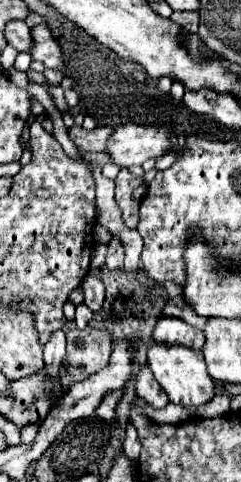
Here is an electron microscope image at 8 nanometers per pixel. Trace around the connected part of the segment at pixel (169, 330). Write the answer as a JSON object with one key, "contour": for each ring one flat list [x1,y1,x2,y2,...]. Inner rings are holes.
{"contour":[[164,317,158,319,154,333,152,333,154,343,166,343,166,345,184,345,192,351,202,351,205,343,204,333,192,325,186,325,180,319]]}

